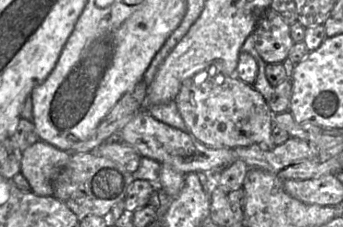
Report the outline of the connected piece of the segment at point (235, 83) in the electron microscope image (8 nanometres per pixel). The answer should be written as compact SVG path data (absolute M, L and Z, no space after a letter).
M215 66L199 71L185 79L175 102L188 132L202 144L218 148L257 145L270 150L275 145L271 139L274 114L264 97L235 75L226 75Z

